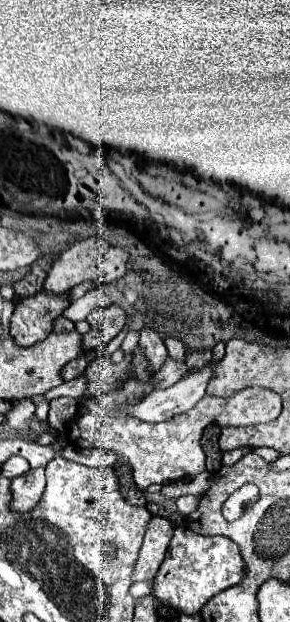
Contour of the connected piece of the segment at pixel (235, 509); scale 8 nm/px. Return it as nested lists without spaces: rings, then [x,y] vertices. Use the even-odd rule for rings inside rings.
[[[245,484],[239,490],[235,490],[223,504],[223,516],[225,520],[233,522],[237,518],[241,518],[241,514],[245,512],[245,506],[251,502],[251,498],[259,498],[257,486],[253,484]]]

